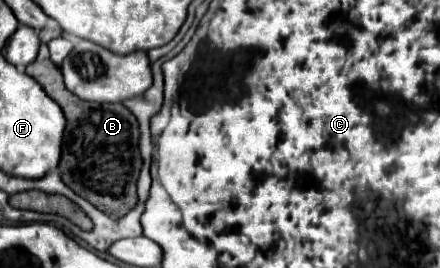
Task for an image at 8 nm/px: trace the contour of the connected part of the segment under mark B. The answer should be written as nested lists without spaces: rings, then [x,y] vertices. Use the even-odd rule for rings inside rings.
[[[46,45],[40,47],[38,57],[26,67],[26,73],[34,77],[64,111],[66,127],[62,139],[62,159],[58,163],[62,181],[110,217],[130,211],[136,203],[136,179],[140,173],[130,171],[130,167],[142,167],[136,117],[122,103],[86,103],[72,95],[64,85],[58,65],[52,63]]]

